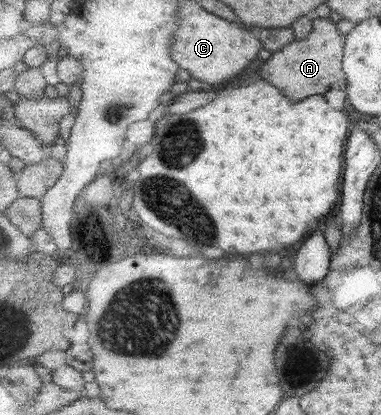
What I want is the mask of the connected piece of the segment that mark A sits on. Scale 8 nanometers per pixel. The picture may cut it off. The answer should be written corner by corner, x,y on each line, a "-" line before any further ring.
314,17
313,29
303,40
295,40
282,50
269,57
269,63
263,69
263,77
269,83
275,83
275,87
282,89
287,99
308,99
313,95
325,95
333,86
346,86
348,79
344,70
344,47
346,46
346,36
339,31
339,25
333,23
331,19

